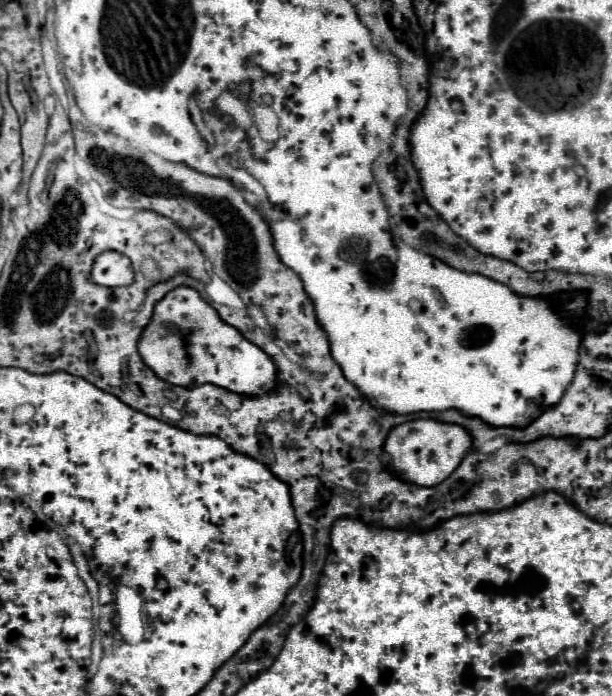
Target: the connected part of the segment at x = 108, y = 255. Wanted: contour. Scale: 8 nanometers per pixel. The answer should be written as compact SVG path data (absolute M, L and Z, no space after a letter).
M104 252L96 258L92 268L92 280L102 286L124 286L134 278L130 260L116 252Z

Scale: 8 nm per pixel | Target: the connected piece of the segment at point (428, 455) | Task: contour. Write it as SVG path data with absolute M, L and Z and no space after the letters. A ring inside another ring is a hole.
M432 418L412 420L396 426L392 434L388 434L388 442L384 444L386 454L390 454L388 466L400 474L400 478L408 478L408 482L420 486L436 486L444 478L448 478L456 466L460 466L462 458L470 452L472 436L466 428L458 424L446 424Z

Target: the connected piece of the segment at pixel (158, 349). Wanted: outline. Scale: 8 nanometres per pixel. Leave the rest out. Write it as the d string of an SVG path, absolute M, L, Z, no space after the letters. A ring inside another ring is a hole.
M178 286L170 290L162 300L156 302L154 314L140 336L140 356L144 364L152 368L158 378L182 388L194 388L198 384L208 382L240 396L262 396L276 390L276 382L278 382L276 364L272 362L272 358L256 344L248 342L234 326L226 324L216 312L216 308L212 308L212 304L208 304L190 286Z

